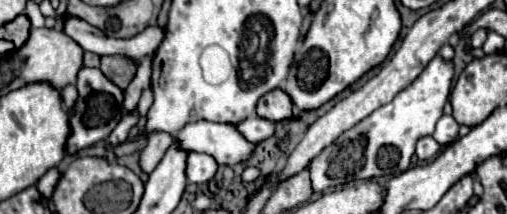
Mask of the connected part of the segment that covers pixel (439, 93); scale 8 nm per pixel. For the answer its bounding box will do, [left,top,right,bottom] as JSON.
[309,56,453,192]

